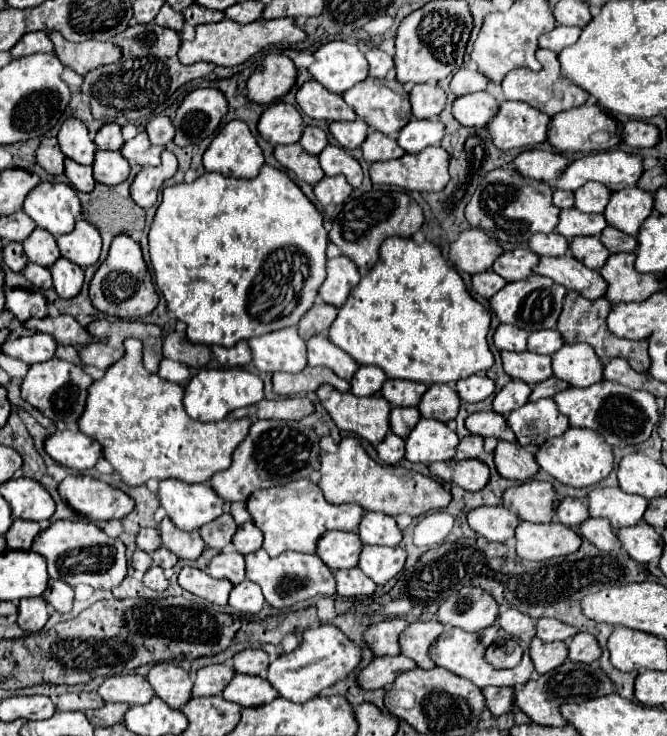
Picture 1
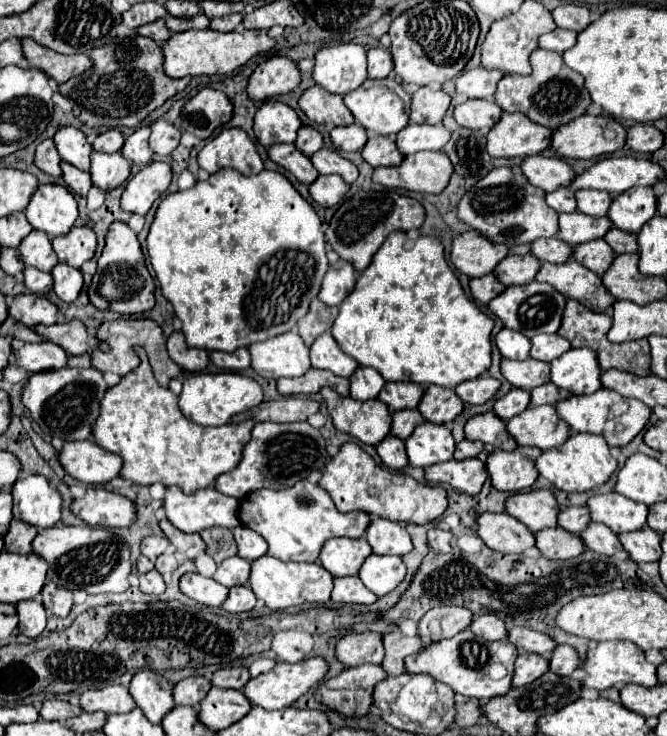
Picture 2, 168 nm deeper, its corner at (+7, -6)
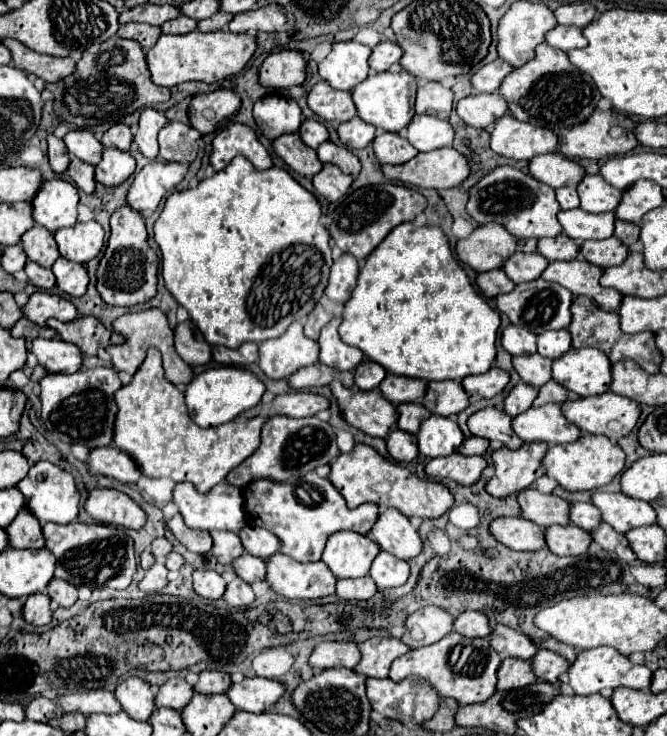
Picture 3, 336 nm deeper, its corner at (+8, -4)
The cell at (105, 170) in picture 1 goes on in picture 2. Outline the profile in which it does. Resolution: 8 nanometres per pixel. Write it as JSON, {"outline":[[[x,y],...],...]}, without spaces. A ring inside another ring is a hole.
{"outline":[[[93,153],[91,181],[103,191],[111,191],[125,183],[131,173],[131,163],[121,153]]]}

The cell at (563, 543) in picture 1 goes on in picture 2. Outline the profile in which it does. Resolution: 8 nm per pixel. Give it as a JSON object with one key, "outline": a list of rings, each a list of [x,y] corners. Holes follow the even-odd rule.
{"outline":[[[561,527],[543,529],[535,533],[535,541],[537,541],[537,549],[547,559],[573,559],[585,551],[583,539]]]}

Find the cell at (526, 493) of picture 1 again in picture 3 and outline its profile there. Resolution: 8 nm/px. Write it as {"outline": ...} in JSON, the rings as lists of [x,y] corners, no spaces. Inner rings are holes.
{"outline":[[[524,489],[518,493],[518,503],[522,509],[522,517],[534,521],[542,529],[548,529],[550,525],[568,525],[568,511],[570,505],[556,495],[540,493],[538,489]]]}

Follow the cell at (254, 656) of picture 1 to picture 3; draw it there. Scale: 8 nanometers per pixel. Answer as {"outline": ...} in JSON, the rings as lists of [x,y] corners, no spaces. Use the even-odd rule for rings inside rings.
{"outline":[[[202,671],[194,689],[198,693],[214,695],[214,693],[226,693],[230,689],[230,685],[232,685],[232,681],[230,681],[228,673],[224,673],[224,671]]]}

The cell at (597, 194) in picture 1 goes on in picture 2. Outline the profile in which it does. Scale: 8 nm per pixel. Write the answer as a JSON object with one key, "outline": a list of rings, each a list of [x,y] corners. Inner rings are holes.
{"outline":[[[579,189],[575,197],[577,197],[577,211],[587,213],[591,217],[607,215],[609,205],[613,201],[613,195],[609,191],[597,191],[597,189]]]}

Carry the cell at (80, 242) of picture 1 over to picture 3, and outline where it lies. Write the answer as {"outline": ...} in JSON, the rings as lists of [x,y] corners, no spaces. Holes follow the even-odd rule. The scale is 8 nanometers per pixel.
{"outline":[[[86,221],[86,223],[76,223],[70,229],[58,229],[54,237],[62,257],[76,263],[88,263],[102,249],[104,229],[96,221]]]}

